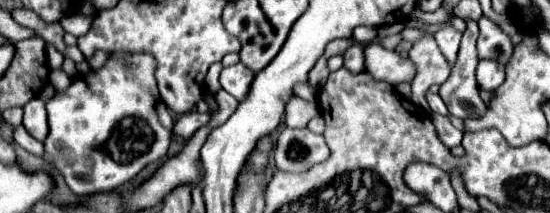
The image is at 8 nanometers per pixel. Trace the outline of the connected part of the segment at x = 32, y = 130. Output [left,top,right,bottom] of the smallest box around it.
[24,99,48,141]

